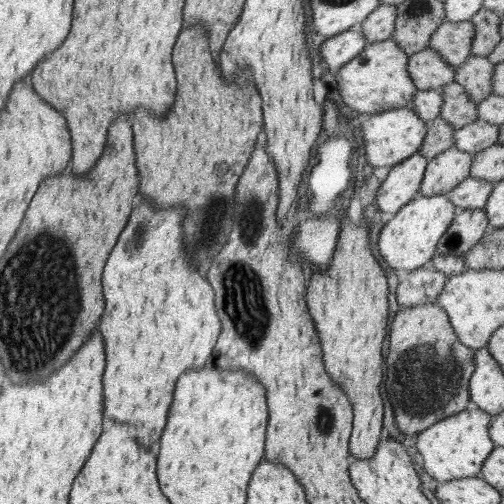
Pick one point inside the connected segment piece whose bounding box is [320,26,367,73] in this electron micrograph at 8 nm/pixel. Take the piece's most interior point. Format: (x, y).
(336, 51)

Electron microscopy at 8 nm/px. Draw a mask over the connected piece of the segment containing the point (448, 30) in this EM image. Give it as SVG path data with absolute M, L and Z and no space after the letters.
M445 20L432 34L429 48L436 51L452 67L462 64L471 55L475 33L471 21L450 22Z

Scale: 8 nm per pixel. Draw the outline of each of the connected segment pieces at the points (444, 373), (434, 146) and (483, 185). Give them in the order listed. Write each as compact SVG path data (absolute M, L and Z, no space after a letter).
M438 303L402 308L390 324L384 388L392 402L396 426L405 435L418 435L438 421L463 412L469 403L469 380L474 373L475 351L460 343L446 311Z
M438 116L427 122L426 136L422 143L419 154L426 157L428 161L441 155L453 146L453 134L456 128L448 124L446 120Z
M469 176L445 195L452 204L455 204L457 212L484 209L494 185L495 183L487 180Z

